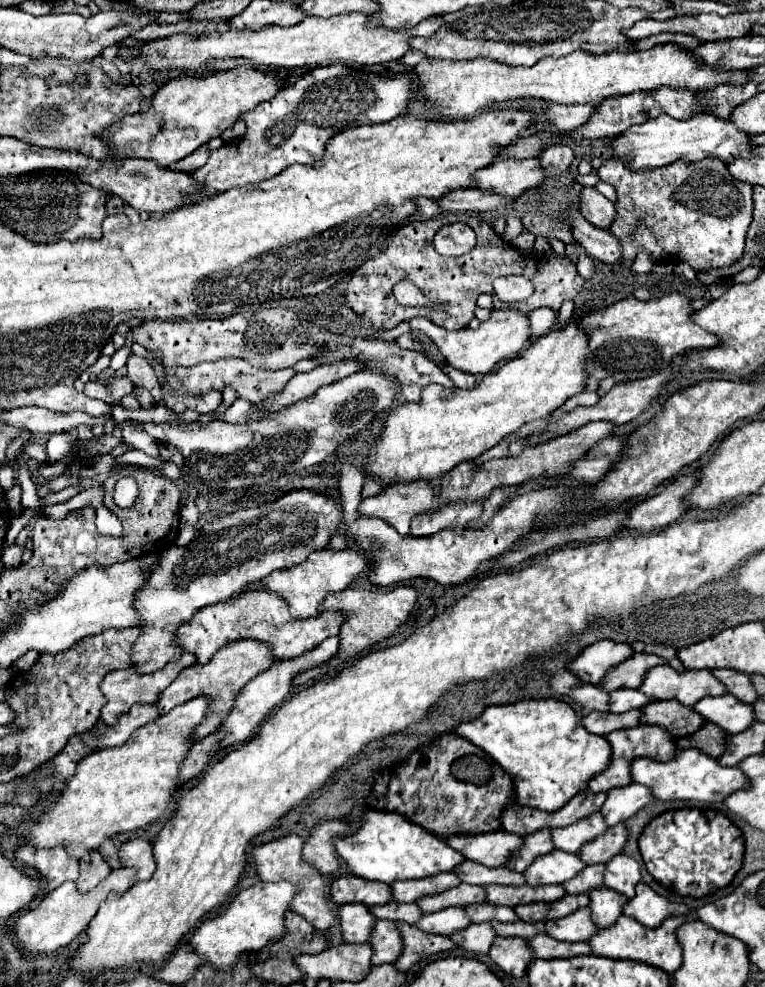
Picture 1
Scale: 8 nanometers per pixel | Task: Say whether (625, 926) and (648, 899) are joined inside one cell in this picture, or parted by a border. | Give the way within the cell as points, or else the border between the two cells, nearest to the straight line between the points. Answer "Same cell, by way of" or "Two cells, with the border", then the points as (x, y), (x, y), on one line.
Two cells, with the border (623, 914), (633, 917), (646, 927), (656, 928), (666, 919), (688, 914), (691, 910)

